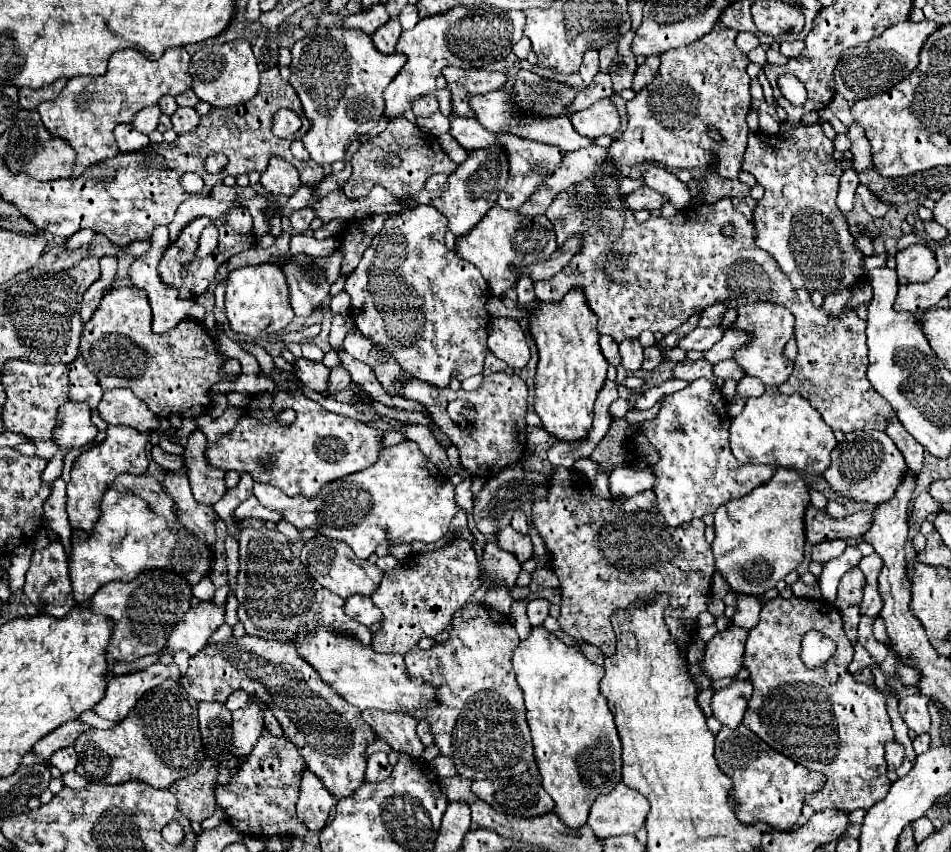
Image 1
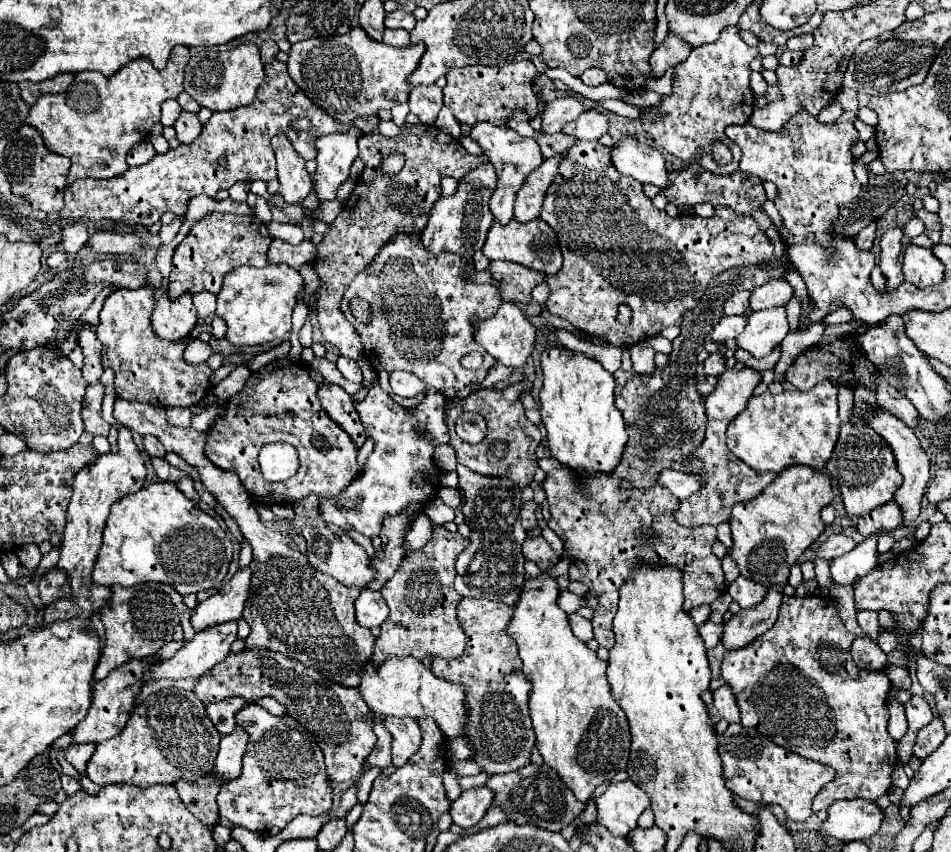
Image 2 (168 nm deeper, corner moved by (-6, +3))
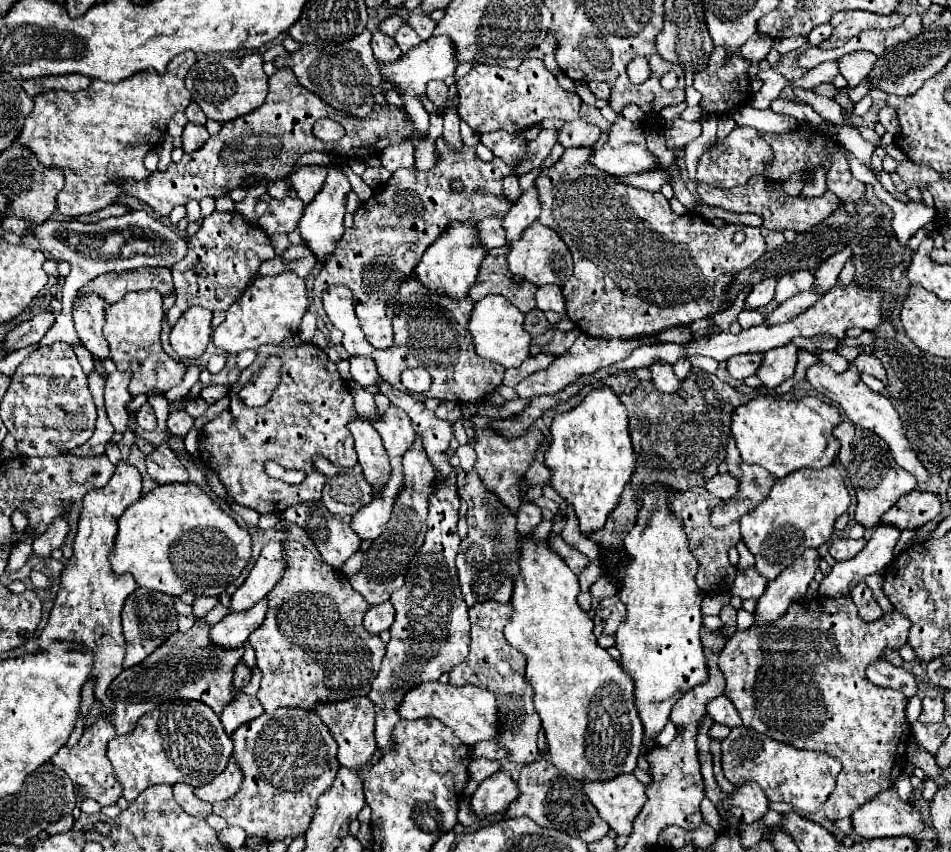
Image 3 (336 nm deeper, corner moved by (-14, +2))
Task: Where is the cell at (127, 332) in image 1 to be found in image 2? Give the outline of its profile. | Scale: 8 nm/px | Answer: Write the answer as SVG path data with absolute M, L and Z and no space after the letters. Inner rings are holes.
M150 285L134 291L118 289L106 297L100 313L100 325L96 327L96 335L104 345L102 365L114 369L114 387L120 399L136 399L164 409L198 405L210 391L212 369L206 363L190 367L182 359L182 343L160 341L150 323L152 309L154 289Z

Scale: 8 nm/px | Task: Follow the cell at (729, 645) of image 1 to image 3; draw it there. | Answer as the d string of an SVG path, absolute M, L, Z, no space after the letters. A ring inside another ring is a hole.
M806 550L780 578L768 582L766 592L760 596L754 610L754 626L770 626L778 622L788 606L806 594L814 572L818 568L820 556L816 550Z

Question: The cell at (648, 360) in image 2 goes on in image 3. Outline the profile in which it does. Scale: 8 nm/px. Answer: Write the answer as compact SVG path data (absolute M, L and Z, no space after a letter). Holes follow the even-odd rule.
M662 360L652 362L650 372L652 372L652 382L654 382L654 386L660 392L674 392L674 390L678 390L680 380L676 378L676 374L672 372L672 366L668 362L662 362Z

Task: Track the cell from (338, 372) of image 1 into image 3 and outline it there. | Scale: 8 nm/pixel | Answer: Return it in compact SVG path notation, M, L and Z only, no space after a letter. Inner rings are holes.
M364 356L350 358L350 374L352 374L352 380L358 382L360 386L372 386L376 384L376 378L378 378L376 364Z

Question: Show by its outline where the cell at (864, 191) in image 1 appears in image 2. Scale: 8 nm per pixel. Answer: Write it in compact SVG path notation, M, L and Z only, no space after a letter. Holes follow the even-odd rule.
M870 223L868 227L864 227L864 229L858 233L858 237L854 239L854 241L856 241L856 247L858 247L858 249L872 249L874 233L876 233L876 223Z

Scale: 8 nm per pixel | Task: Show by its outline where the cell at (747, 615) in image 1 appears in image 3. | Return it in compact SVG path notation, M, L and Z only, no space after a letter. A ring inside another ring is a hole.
M754 568L738 570L734 586L732 586L732 596L738 596L742 600L746 600L746 598L758 600L764 594L766 584L768 584L768 580L760 578L760 574L756 574Z

